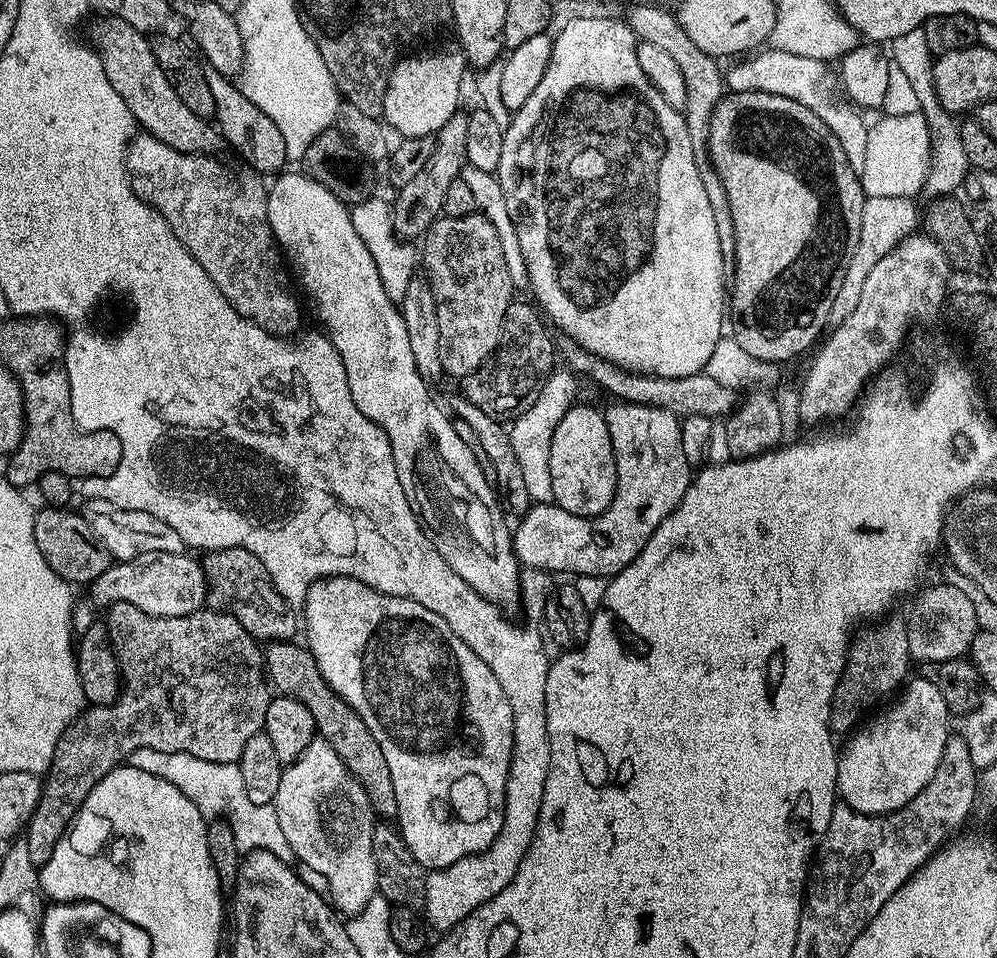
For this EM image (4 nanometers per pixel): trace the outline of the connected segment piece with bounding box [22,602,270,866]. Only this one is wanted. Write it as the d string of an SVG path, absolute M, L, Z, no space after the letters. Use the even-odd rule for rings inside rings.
M118 602L117 604L108 605L106 615L108 615L106 617L108 637L112 643L112 649L116 652L116 660L120 663L122 677L120 695L112 704L97 704L85 707L78 719L70 722L70 726L66 726L66 730L58 738L52 764L48 767L47 773L42 780L40 801L26 825L28 837L24 836L22 840L30 854L30 862L37 866L45 864L50 858L50 854L54 854L54 846L58 846L58 842L67 833L72 819L76 816L76 811L82 806L82 802L86 802L90 790L94 790L94 786L98 786L98 782L107 772L113 772L114 769L121 767L130 754L147 750L149 752L174 754L177 758L184 757L194 760L206 758L206 762L234 764L239 761L242 749L246 747L246 742L250 742L250 738L254 738L254 734L264 731L266 706L270 699L270 684L266 679L264 653L256 637L247 632L242 626L242 622L238 622L230 614L215 610L201 610L191 612L185 616L155 616L154 614L146 614L146 610L138 610L138 606L130 606L130 602Z

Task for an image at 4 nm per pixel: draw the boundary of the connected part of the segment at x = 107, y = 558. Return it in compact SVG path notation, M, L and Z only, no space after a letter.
M41 507L34 518L34 542L38 542L38 550L42 550L46 566L50 566L54 574L76 586L79 585L79 580L97 580L114 561L106 546L98 542L94 530L90 530L83 515L79 511L72 511L68 508Z

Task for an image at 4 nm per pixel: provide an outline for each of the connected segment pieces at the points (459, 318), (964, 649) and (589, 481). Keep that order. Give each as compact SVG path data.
M481 214L466 218L441 215L422 237L422 268L432 283L438 310L438 355L450 377L476 372L500 344L506 310L514 303L514 287L503 257L498 230Z
M937 582L933 588L922 592L915 597L917 600L912 608L912 617L906 620L909 657L926 664L961 659L971 649L972 639L978 631L970 598L966 598L962 590L943 582Z
M564 416L554 430L550 462L552 500L557 506L575 516L597 516L608 509L616 493L616 463L610 440L588 440L588 428L568 428Z

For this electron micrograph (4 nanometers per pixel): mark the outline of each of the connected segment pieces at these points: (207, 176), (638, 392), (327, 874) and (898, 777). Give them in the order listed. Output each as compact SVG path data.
M137 134L128 141L128 185L134 194L138 194L138 198L146 201L151 208L156 208L158 214L166 218L172 233L180 239L182 246L186 246L186 250L190 250L198 266L210 274L210 282L222 290L239 316L245 316L255 327L263 328L265 333L281 338L291 337L291 332L300 324L300 304L296 301L297 293L289 269L268 221L268 188L260 181L263 179L257 173L244 170L239 180L226 165L219 164L216 159L212 154L179 152L158 138Z
M572 341L564 342L562 356L567 361L571 371L581 377L588 377L600 387L610 392L612 397L629 404L658 406L660 409L670 410L671 413L683 418L690 414L702 414L718 420L727 417L738 403L737 391L731 385L717 382L706 372L698 375L687 375L686 378L658 378L656 375L642 375L638 372L626 371L626 369L614 366L609 360L590 354L582 347L578 347Z
M319 738L312 740L304 753L293 764L285 767L282 782L278 782L278 794L274 803L282 834L286 834L286 842L290 842L290 850L294 850L296 860L308 868L313 868L318 875L324 876L329 890L332 891L331 903L345 917L358 915L370 898L378 892L372 849L374 813L366 790L360 785L358 778L350 774L342 758L338 758L334 746Z
M923 678L909 679L900 694L885 712L877 711L877 716L861 732L854 733L842 744L836 757L836 790L839 799L863 816L887 816L889 812L906 806L923 790L926 782L934 778L938 762L942 762L942 750L950 735L950 713L946 702L942 702L942 694L938 694L937 688Z

